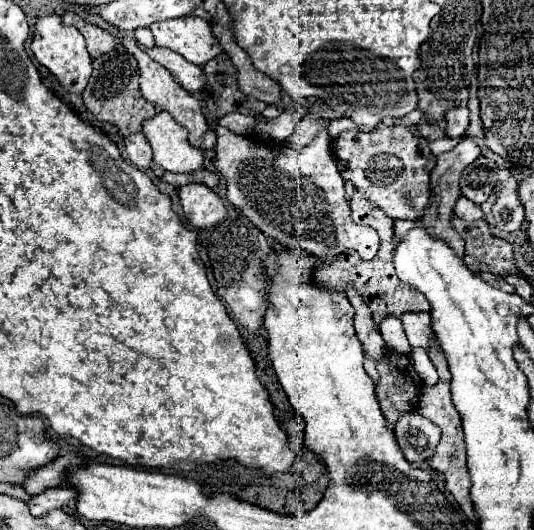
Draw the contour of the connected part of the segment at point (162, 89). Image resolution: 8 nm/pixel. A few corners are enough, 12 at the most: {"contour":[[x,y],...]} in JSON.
{"contour":[[123,38],[139,62],[139,90],[189,130],[191,146],[203,146],[209,130],[201,102],[171,72]]}

